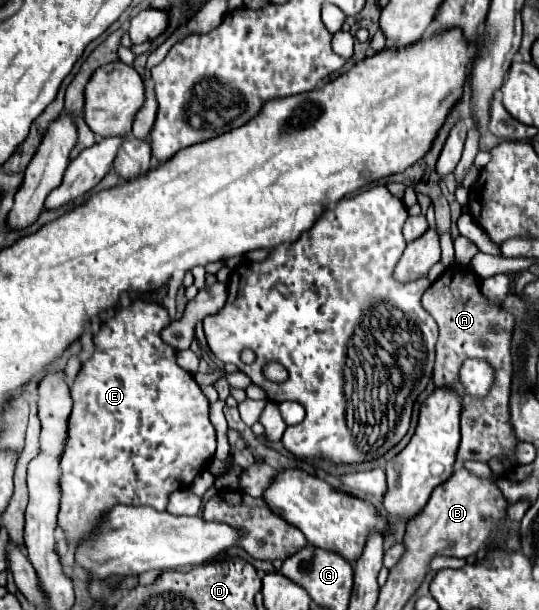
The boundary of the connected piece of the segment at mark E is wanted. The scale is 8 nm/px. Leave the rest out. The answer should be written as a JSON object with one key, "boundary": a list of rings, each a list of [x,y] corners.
{"boundary":[[[134,300],[130,308],[116,310],[116,316],[102,324],[102,330],[94,336],[96,350],[92,358],[82,364],[82,370],[70,388],[70,392],[74,392],[74,410],[68,424],[66,450],[60,460],[64,476],[60,480],[62,498],[58,514],[58,526],[66,532],[68,542],[82,540],[94,530],[102,514],[116,504],[166,510],[168,496],[178,488],[188,488],[202,468],[210,464],[212,454],[216,452],[216,430],[210,422],[210,402],[202,394],[194,376],[176,364],[176,352],[172,346],[164,344],[160,338],[160,332],[168,324],[168,312],[146,300]]]}

